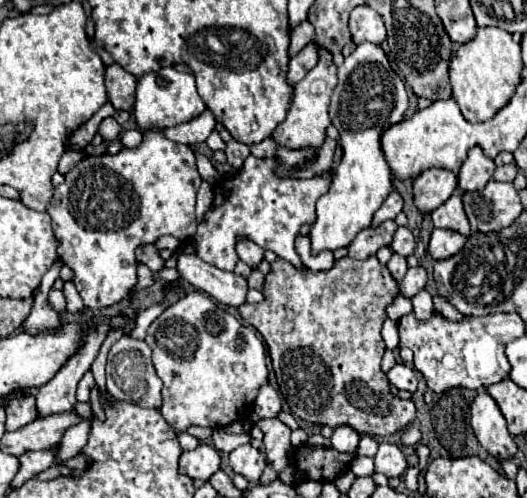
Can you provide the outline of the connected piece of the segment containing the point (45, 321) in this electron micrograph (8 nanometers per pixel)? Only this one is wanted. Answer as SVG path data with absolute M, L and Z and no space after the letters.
M62 260L54 262L54 266L44 274L42 278L42 284L38 288L38 294L34 296L34 308L30 312L30 316L26 318L24 322L24 330L28 334L36 334L36 332L42 332L46 328L58 328L62 324L60 320L60 314L54 312L50 306L48 306L48 290L52 288L54 280L58 278L58 272L60 268L64 266Z

